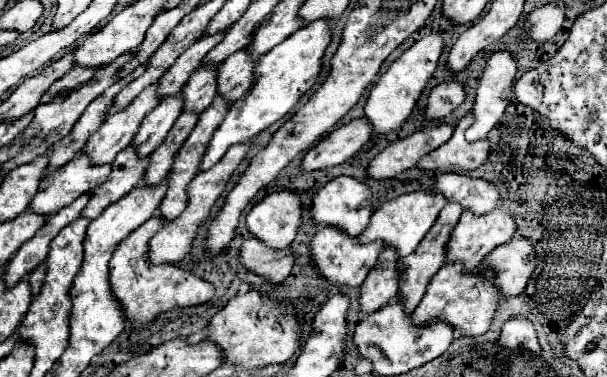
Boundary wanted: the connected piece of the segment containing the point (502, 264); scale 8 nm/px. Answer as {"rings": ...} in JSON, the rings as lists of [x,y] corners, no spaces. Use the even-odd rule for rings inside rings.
{"rings":[[[527,237],[511,239],[505,245],[499,245],[485,259],[495,271],[503,297],[519,295],[535,271],[535,253],[533,243]]]}

